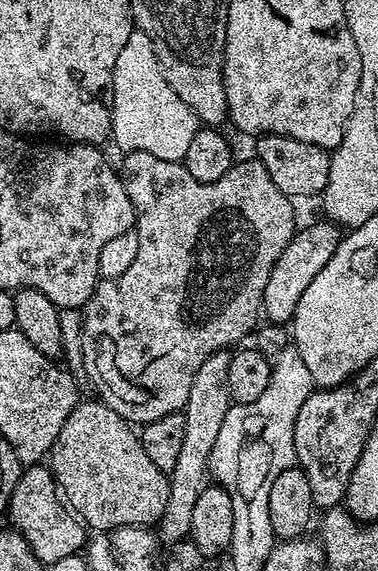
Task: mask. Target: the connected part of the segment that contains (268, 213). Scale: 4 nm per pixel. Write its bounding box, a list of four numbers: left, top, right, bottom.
[81,151,299,425]

